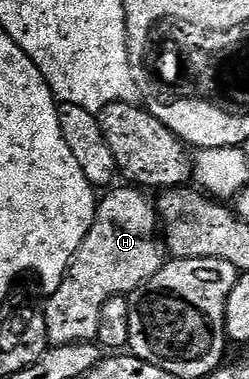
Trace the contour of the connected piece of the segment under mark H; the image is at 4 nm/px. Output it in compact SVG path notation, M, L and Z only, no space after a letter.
M113 187L111 189L113 192L105 200L103 197L97 203L94 226L90 226L90 234L86 234L82 246L76 251L76 256L69 264L68 272L62 278L58 290L47 297L48 305L43 305L42 311L49 345L82 344L95 341L102 306L106 306L110 298L131 294L138 285L149 280L166 262L165 249L158 239L158 213L153 201L151 199L148 201L144 197L147 195L135 187L123 187Z

